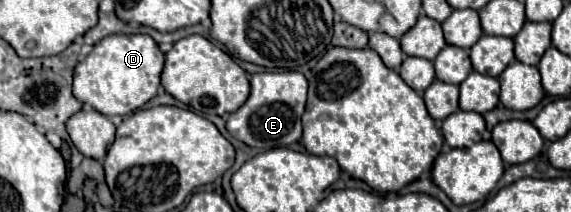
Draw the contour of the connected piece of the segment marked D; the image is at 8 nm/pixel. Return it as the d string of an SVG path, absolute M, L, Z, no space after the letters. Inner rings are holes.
M109 35L95 43L73 75L73 95L103 115L129 115L155 97L165 61L149 35Z

